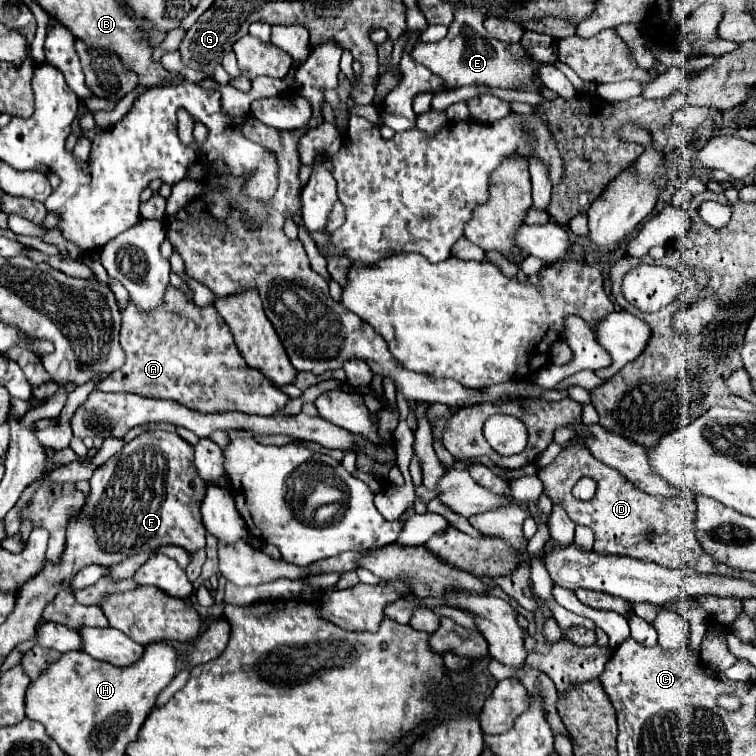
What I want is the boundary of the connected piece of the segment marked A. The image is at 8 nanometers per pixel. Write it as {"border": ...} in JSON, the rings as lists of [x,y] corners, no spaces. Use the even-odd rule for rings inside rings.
{"border":[[[172,285],[166,287],[162,305],[150,313],[128,303],[122,315],[120,345],[126,361],[96,389],[112,393],[134,393],[150,399],[170,399],[200,413],[258,413],[274,415],[290,397],[272,387],[256,369],[248,369],[234,337],[214,305],[196,307],[192,297]]]}

